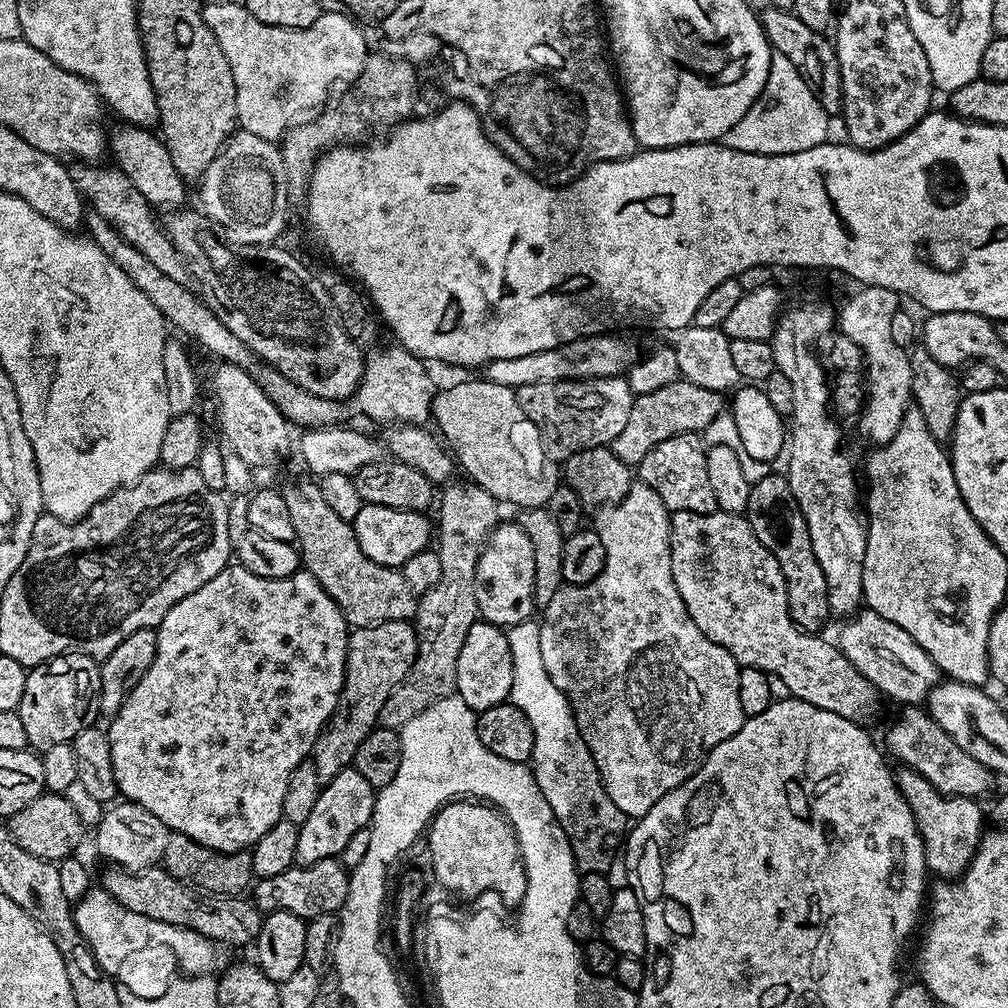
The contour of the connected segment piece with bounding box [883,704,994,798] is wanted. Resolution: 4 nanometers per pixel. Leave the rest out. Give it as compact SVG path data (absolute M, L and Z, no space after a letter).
M905 704L899 709L900 713L896 716L896 721L888 728L883 743L888 743L887 751L897 756L905 767L913 768L934 790L938 790L944 796L968 796L971 798L981 798L992 788L994 773L982 762L970 758L938 722L923 707L914 704Z

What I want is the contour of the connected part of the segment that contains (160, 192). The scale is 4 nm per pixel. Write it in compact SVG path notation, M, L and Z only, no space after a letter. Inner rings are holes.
M117 123L117 128L110 132L110 156L114 159L115 167L138 186L142 198L150 202L153 209L180 210L185 207L184 199L188 196L189 185L184 177L178 174L164 141L155 131L140 128L136 124ZM188 187L188 188L187 188Z

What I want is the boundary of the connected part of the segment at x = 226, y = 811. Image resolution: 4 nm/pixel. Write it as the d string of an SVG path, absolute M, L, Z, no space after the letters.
M229 566L218 574L214 574L214 578L210 578L210 582L206 582L206 586L198 586L198 590L194 590L194 594L186 594L186 598L182 598L182 602L175 604L166 614L166 618L162 618L159 628L156 629L156 653L154 654L154 662L150 662L150 670L146 670L146 674L142 674L142 682L138 682L138 686L134 686L134 690L130 690L126 702L122 702L116 715L111 717L109 724L112 725L107 725L106 731L110 738L110 758L114 762L114 782L117 793L127 803L137 804L150 810L150 814L154 814L154 818L158 818L166 825L169 833L186 834L186 838L190 838L215 852L242 852L251 849L252 845L258 842L258 838L262 838L262 834L266 834L266 830L270 830L270 826L274 826L282 819L282 798L286 798L286 782L290 782L290 774L294 774L294 766L309 759L318 734L324 729L325 722L330 718L330 714L338 702L344 681L349 635L350 625L344 621L342 610L338 610L334 598L330 598L330 594L326 594L326 590L322 590L320 583L309 572L301 570L295 572L290 578L258 578L258 574L250 574L250 570L239 566Z

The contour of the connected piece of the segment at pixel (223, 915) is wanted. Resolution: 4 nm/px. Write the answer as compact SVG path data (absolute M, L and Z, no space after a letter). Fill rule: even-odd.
M115 866L105 869L98 880L99 887L107 890L119 904L126 906L126 910L134 910L134 914L146 914L146 918L154 918L158 922L189 928L221 946L233 944L240 948L243 944L251 945L258 938L262 913L251 899L243 895L223 896L201 892L192 884L171 876L163 866L146 868L143 872L125 872Z

